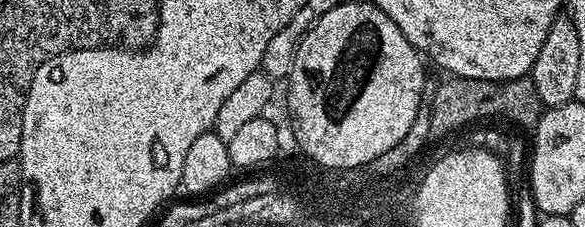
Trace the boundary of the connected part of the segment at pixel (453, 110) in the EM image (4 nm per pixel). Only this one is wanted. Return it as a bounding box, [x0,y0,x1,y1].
[430,77,543,140]

